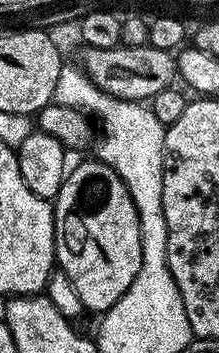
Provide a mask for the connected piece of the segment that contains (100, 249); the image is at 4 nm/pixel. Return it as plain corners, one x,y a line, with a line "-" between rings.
92,158
72,167
61,182
61,190
55,195
55,263
58,271
69,278
77,298
81,298
88,313
104,314
133,286
137,270
141,270
141,226
137,206
121,178
105,161

